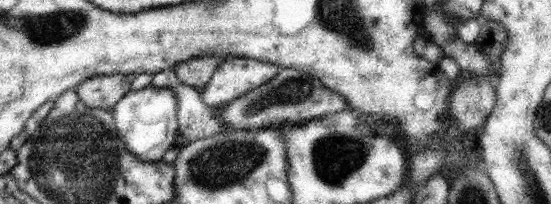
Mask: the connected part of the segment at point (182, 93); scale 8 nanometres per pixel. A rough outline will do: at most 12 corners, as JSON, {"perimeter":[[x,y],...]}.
{"perimeter":[[173,68],[152,75],[177,98],[178,131],[190,142],[227,130]]}

